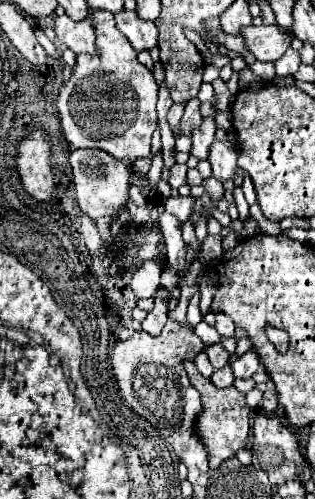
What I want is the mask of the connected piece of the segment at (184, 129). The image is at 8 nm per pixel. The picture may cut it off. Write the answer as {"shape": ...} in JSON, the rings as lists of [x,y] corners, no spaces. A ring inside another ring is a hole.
{"shape":[[[192,98],[186,102],[186,110],[184,110],[184,116],[180,120],[180,126],[178,126],[178,132],[180,136],[190,136],[190,130],[194,130],[194,126],[202,122],[202,114],[200,114],[200,100]]]}

